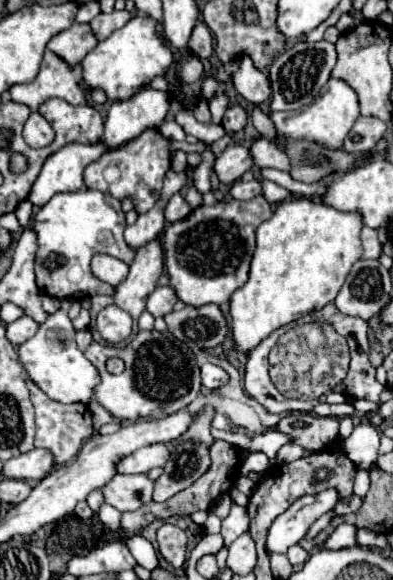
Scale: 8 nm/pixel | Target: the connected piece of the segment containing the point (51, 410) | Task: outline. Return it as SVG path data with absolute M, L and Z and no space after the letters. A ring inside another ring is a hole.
M25 379L27 389L31 393L31 401L35 407L35 419L37 419L37 437L35 437L35 447L43 447L49 449L53 455L53 463L55 465L63 465L75 459L75 455L79 453L79 449L83 447L83 443L87 439L91 439L93 435L93 423L91 423L91 411L87 405L83 403L59 403L49 399L31 379Z

